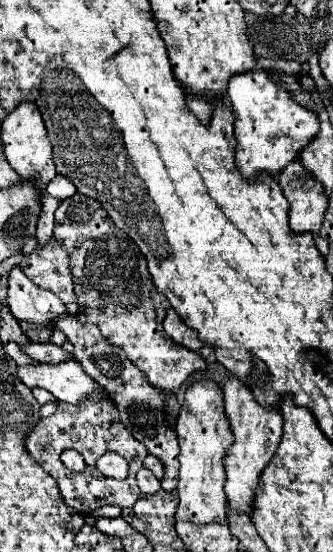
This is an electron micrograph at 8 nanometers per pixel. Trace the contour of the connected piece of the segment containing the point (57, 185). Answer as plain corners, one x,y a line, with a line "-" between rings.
59,174
55,176
55,180
51,184
47,184
45,190
47,190
49,196
53,196
57,200
65,200
65,198
75,194
75,186
65,176
59,176

